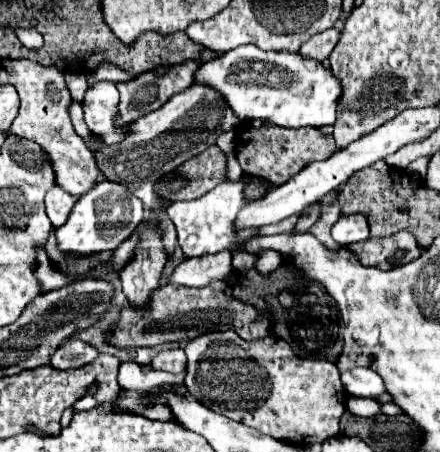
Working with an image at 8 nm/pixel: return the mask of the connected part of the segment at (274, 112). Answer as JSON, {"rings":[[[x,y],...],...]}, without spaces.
{"rings":[[[238,46],[212,62],[202,62],[194,74],[198,84],[206,84],[214,88],[232,108],[232,112],[240,120],[266,120],[286,128],[300,128],[300,126],[324,126],[334,124],[336,120],[336,100],[342,94],[340,82],[334,74],[328,74],[324,66],[312,58],[302,58],[296,52],[264,52],[258,46]]]}

